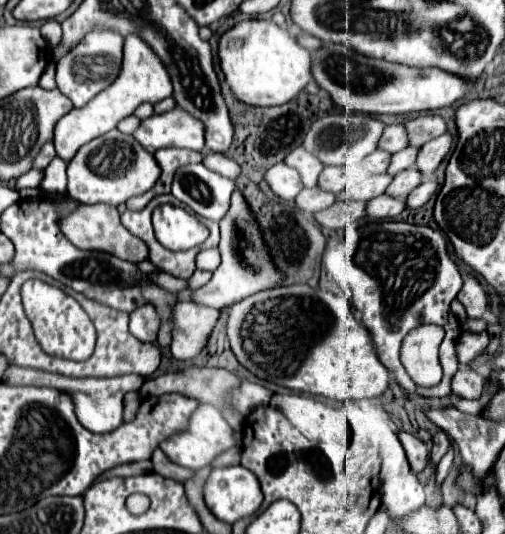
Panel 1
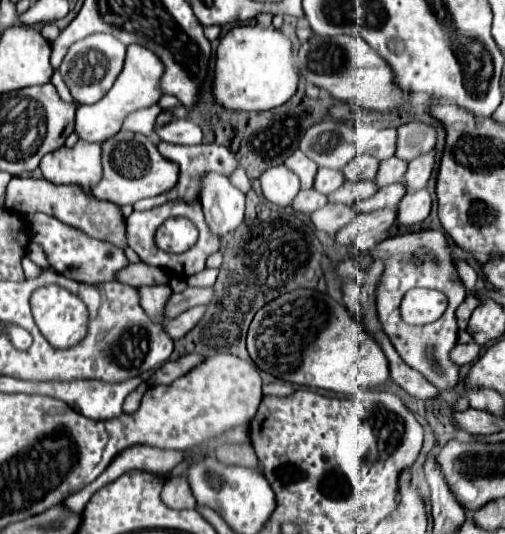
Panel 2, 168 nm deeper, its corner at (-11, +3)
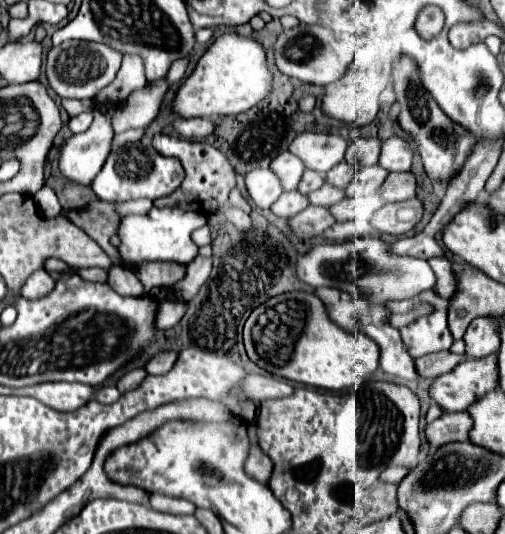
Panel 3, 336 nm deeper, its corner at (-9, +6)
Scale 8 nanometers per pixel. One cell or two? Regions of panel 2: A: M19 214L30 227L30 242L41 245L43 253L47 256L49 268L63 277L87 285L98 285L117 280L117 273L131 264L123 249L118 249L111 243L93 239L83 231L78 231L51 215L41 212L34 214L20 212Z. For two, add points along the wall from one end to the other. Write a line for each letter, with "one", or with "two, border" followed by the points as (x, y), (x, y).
A: one

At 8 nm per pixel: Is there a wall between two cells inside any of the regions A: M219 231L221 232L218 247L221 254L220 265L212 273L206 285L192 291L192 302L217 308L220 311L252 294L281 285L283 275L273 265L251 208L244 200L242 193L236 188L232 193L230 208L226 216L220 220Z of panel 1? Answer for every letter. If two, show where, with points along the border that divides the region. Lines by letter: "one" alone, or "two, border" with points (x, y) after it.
A: one

